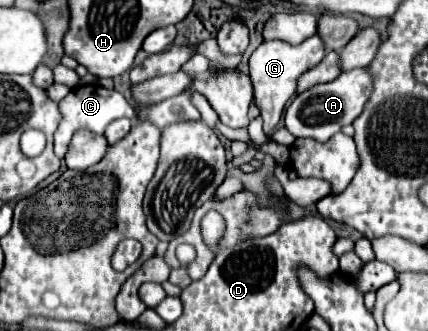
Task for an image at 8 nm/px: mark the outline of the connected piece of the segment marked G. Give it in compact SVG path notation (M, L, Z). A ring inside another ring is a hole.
M319 34L303 40L297 46L291 46L287 42L281 40L269 40L263 42L249 58L249 66L251 66L251 82L253 82L253 94L255 94L255 104L261 110L263 116L263 132L265 136L271 136L275 126L281 120L283 108L285 104L297 94L297 80L301 74L305 74L307 70L315 68L325 56L325 44L323 38Z

